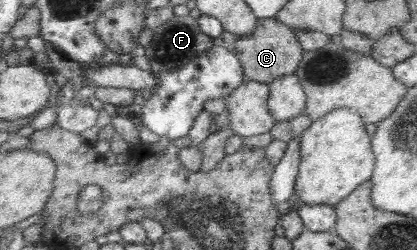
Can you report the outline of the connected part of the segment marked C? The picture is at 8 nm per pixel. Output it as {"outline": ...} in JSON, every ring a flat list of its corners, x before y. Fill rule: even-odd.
{"outline":[[276,16,261,18,258,28,251,34,237,37,236,53,244,63,245,76,249,80,271,84,281,76,296,74,304,61,306,49,301,44,296,29,287,26]]}

